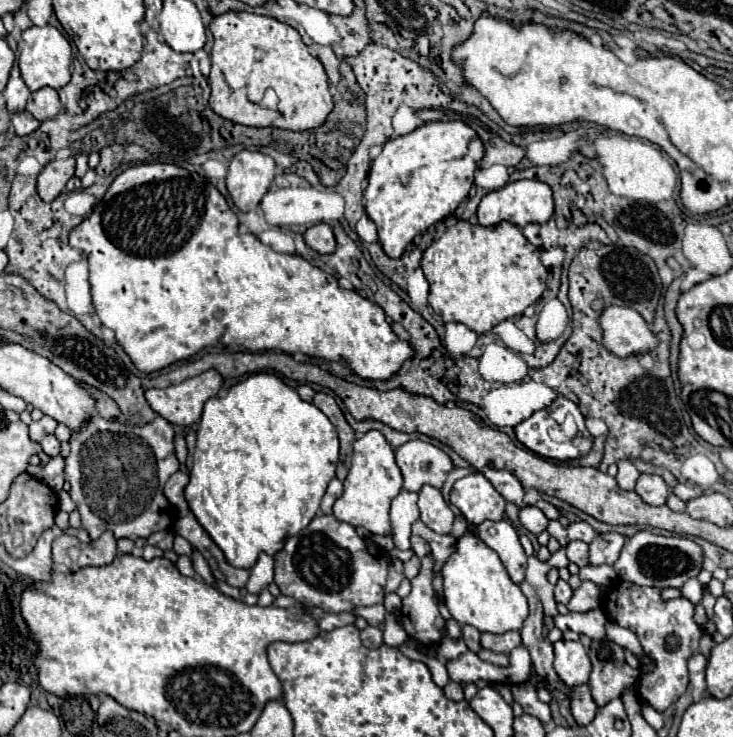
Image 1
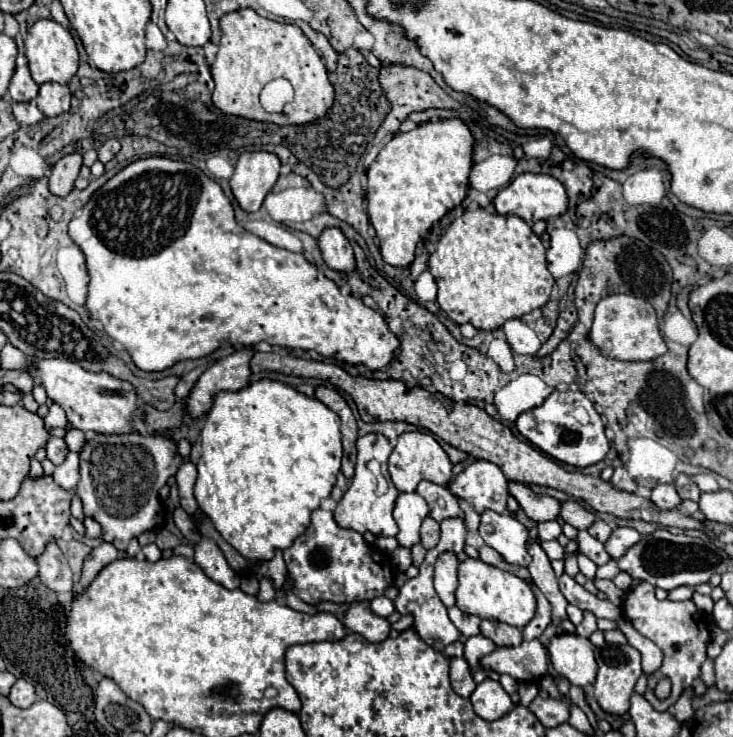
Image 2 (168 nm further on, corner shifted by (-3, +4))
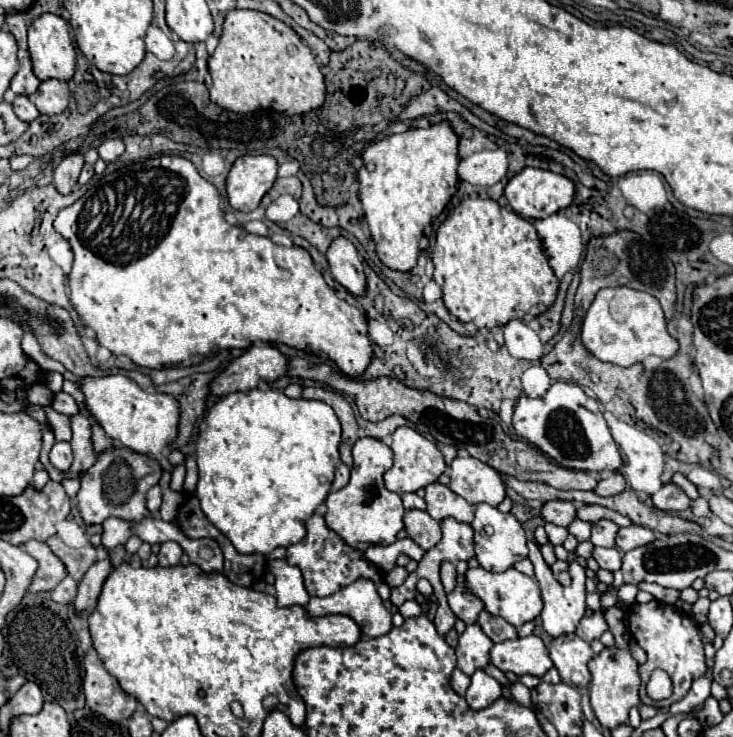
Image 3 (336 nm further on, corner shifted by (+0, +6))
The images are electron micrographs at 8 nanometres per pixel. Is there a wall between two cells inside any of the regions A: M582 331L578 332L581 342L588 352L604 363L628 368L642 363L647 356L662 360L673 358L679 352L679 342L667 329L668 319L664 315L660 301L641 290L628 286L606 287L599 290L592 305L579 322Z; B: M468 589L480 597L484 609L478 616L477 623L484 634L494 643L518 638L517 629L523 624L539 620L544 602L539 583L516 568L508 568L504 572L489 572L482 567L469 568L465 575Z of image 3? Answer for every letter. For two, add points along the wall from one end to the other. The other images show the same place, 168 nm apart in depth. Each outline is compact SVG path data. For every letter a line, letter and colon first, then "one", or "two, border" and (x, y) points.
A: one
B: two, border (484, 609), (487, 609), (494, 615), (503, 617), (516, 629)

